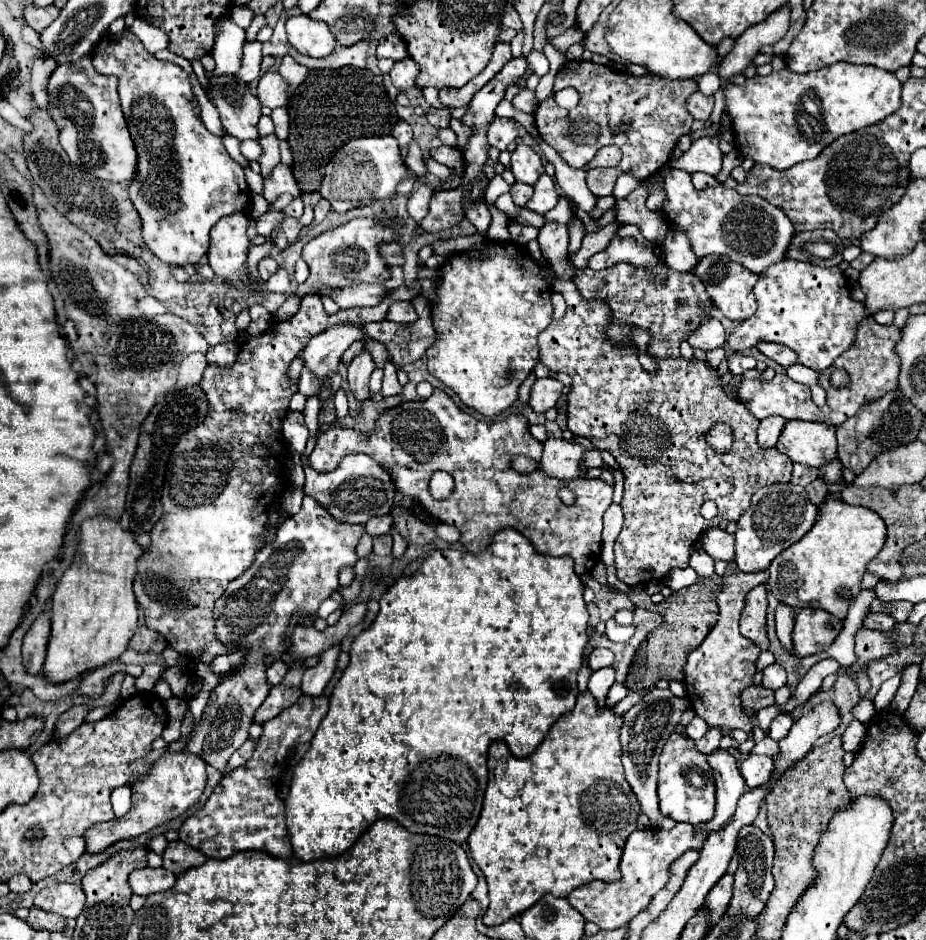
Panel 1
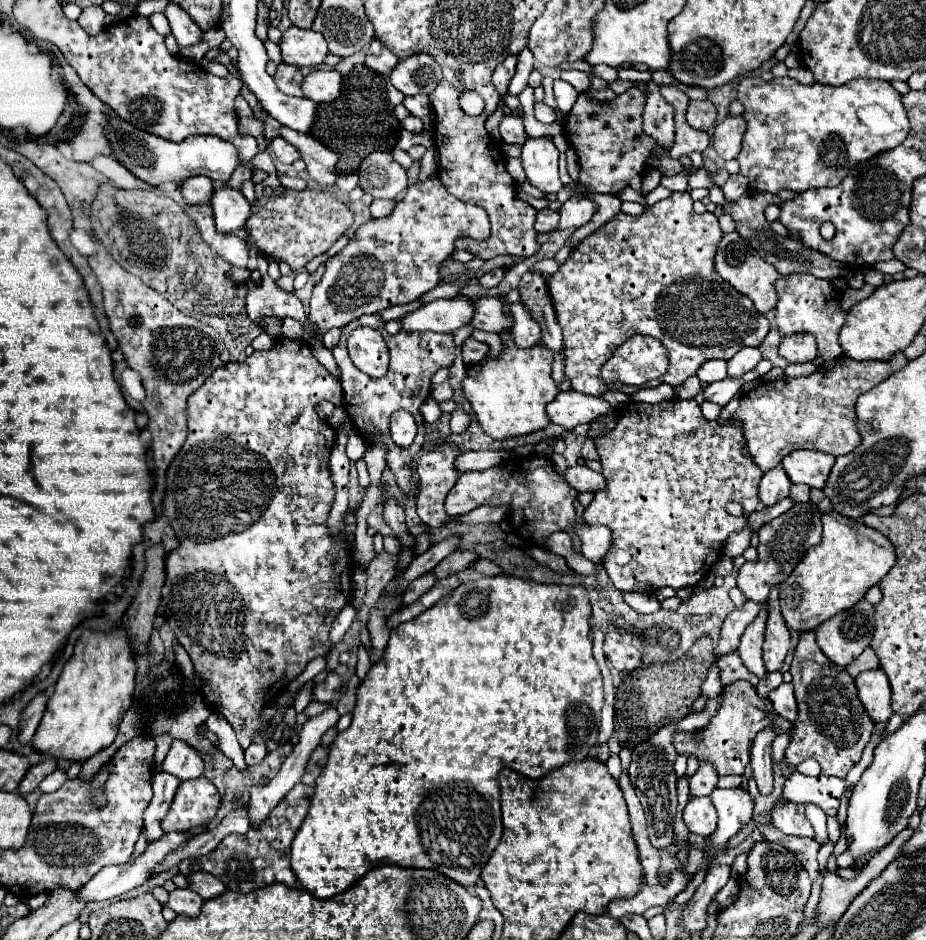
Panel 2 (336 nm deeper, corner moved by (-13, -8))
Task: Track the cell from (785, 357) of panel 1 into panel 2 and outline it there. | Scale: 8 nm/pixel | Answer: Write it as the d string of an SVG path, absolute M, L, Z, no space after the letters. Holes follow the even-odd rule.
M791 334L779 344L779 354L787 362L811 362L817 356L817 342L811 334Z

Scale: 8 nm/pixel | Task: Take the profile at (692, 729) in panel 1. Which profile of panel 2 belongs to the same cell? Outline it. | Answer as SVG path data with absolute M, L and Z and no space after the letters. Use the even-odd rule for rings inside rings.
M701 764L699 770L689 778L689 798L697 796L709 796L717 786L715 770L711 770L709 764Z

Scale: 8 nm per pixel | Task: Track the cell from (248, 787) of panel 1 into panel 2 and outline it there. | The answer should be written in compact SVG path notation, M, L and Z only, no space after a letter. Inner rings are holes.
M285 800L277 804L271 816L261 824L259 830L249 830L245 836L227 836L213 852L201 856L199 860L191 860L191 870L203 870L217 876L229 890L239 894L249 894L257 888L265 888L269 884L285 884L289 888L299 888L295 874L289 866L289 846L303 822L303 808L289 806ZM297 812L297 814L295 814Z

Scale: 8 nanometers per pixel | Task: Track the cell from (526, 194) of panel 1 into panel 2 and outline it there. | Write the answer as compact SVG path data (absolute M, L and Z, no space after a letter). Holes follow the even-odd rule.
M543 208L539 214L537 214L537 220L535 220L535 230L545 234L545 232L553 232L557 228L557 222L559 222L559 214L549 210L549 208Z

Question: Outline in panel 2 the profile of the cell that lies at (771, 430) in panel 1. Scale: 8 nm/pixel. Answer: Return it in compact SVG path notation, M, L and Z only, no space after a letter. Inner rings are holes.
M781 466L769 470L763 474L761 478L761 484L759 484L759 500L765 508L777 504L779 500L787 498L789 494L789 486L791 482L787 480L787 474L783 472Z

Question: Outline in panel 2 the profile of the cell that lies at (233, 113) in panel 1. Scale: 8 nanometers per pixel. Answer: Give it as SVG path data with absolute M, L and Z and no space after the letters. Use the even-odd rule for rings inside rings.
M275 138L275 140L271 142L271 150L273 150L275 156L277 156L281 162L285 162L285 164L293 164L293 162L299 158L297 148L291 146L291 144L289 144L287 140L283 140L283 138Z

